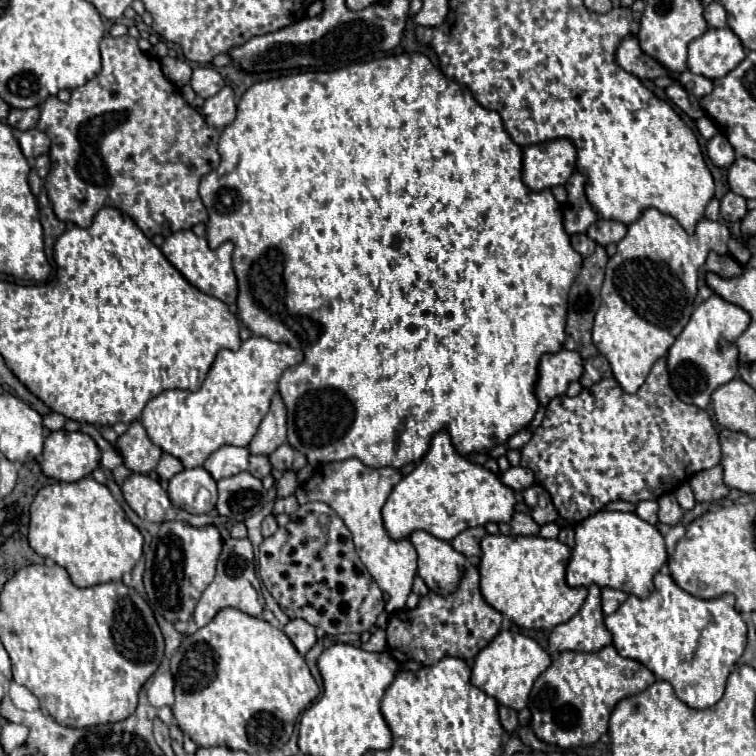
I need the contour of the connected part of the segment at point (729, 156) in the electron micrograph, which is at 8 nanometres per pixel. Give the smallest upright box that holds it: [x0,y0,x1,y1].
[707,135,735,167]

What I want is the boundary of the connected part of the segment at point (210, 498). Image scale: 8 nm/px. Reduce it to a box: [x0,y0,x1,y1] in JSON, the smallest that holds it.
[169,469,217,514]

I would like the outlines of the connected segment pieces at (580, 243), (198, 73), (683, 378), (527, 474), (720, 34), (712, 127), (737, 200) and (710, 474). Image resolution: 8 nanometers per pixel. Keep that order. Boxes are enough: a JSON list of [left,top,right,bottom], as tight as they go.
[[571,235,597,257],[191,67,225,99],[667,293,751,409],[501,467,535,493],[689,27,745,79],[697,117,717,139],[719,193,747,221],[689,465,729,501]]

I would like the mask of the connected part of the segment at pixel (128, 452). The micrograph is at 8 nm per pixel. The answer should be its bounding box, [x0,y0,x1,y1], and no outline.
[115,421,163,475]

